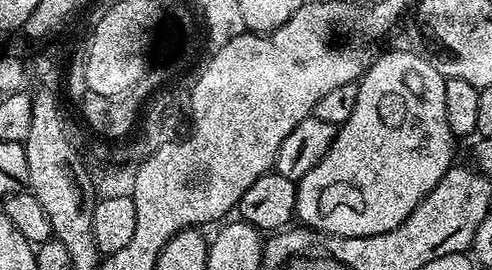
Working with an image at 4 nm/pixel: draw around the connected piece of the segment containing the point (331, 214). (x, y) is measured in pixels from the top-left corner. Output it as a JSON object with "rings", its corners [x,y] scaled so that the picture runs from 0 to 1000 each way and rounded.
{"rings":[[[774,193],[758,222],[746,270],[732,289],[728,381],[720,396],[720,426],[711,426],[711,441],[703,441],[703,456],[685,474],[671,559],[663,559],[654,593],[602,689],[602,804],[612,837],[644,848],[652,870],[679,878],[758,878],[760,870],[776,870],[785,856],[801,856],[801,841],[817,830],[833,796],[833,781],[841,781],[841,767],[850,767],[850,752],[858,737],[866,737],[866,722],[874,707],[882,707],[882,693],[890,693],[890,663],[898,663],[898,648],[907,648],[907,633],[919,622],[923,607],[923,585],[919,585],[923,511],[915,485],[915,456],[907,456],[907,293],[896,270],[882,263],[882,248],[874,248],[874,233],[866,233],[866,219],[854,207],[852,193],[835,193]]]}

